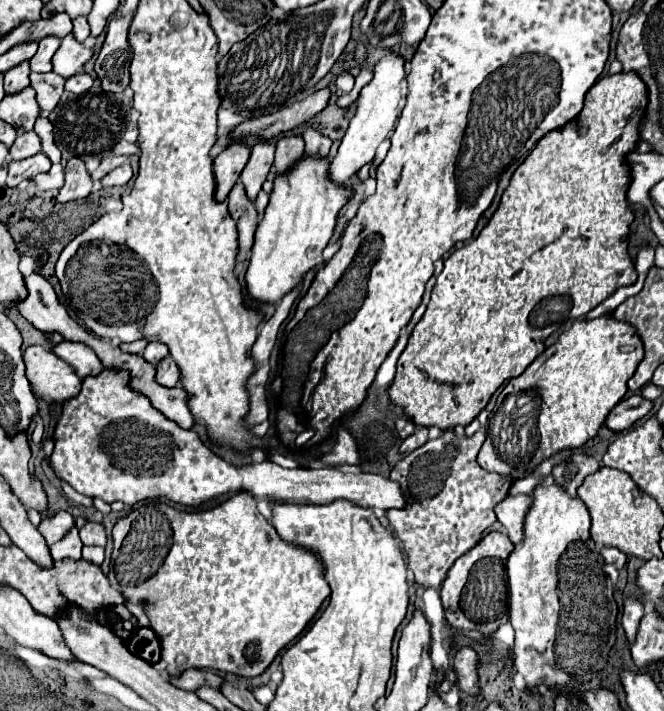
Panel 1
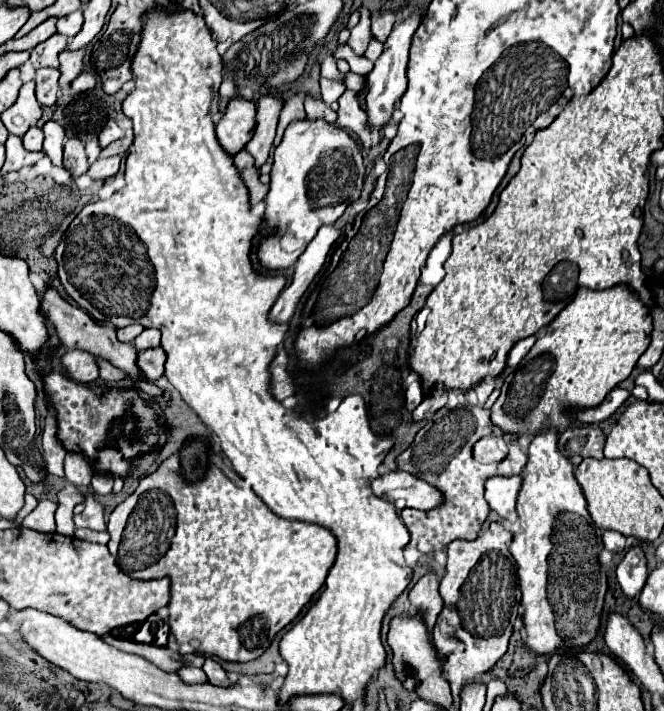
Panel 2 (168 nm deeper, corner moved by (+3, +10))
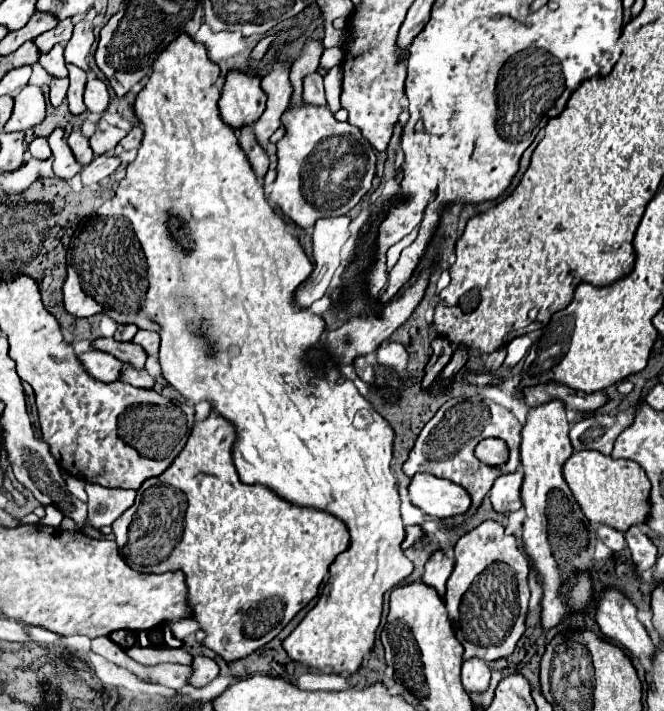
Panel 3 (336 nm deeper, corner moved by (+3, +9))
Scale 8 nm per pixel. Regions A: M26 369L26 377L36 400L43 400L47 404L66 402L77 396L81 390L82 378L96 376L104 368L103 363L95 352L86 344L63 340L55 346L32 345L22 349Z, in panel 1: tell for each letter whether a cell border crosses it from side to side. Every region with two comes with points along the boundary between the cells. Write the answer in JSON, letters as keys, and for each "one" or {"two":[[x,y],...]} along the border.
{"A":{"two":[[49,346],[54,353],[71,366],[81,379]]}}

